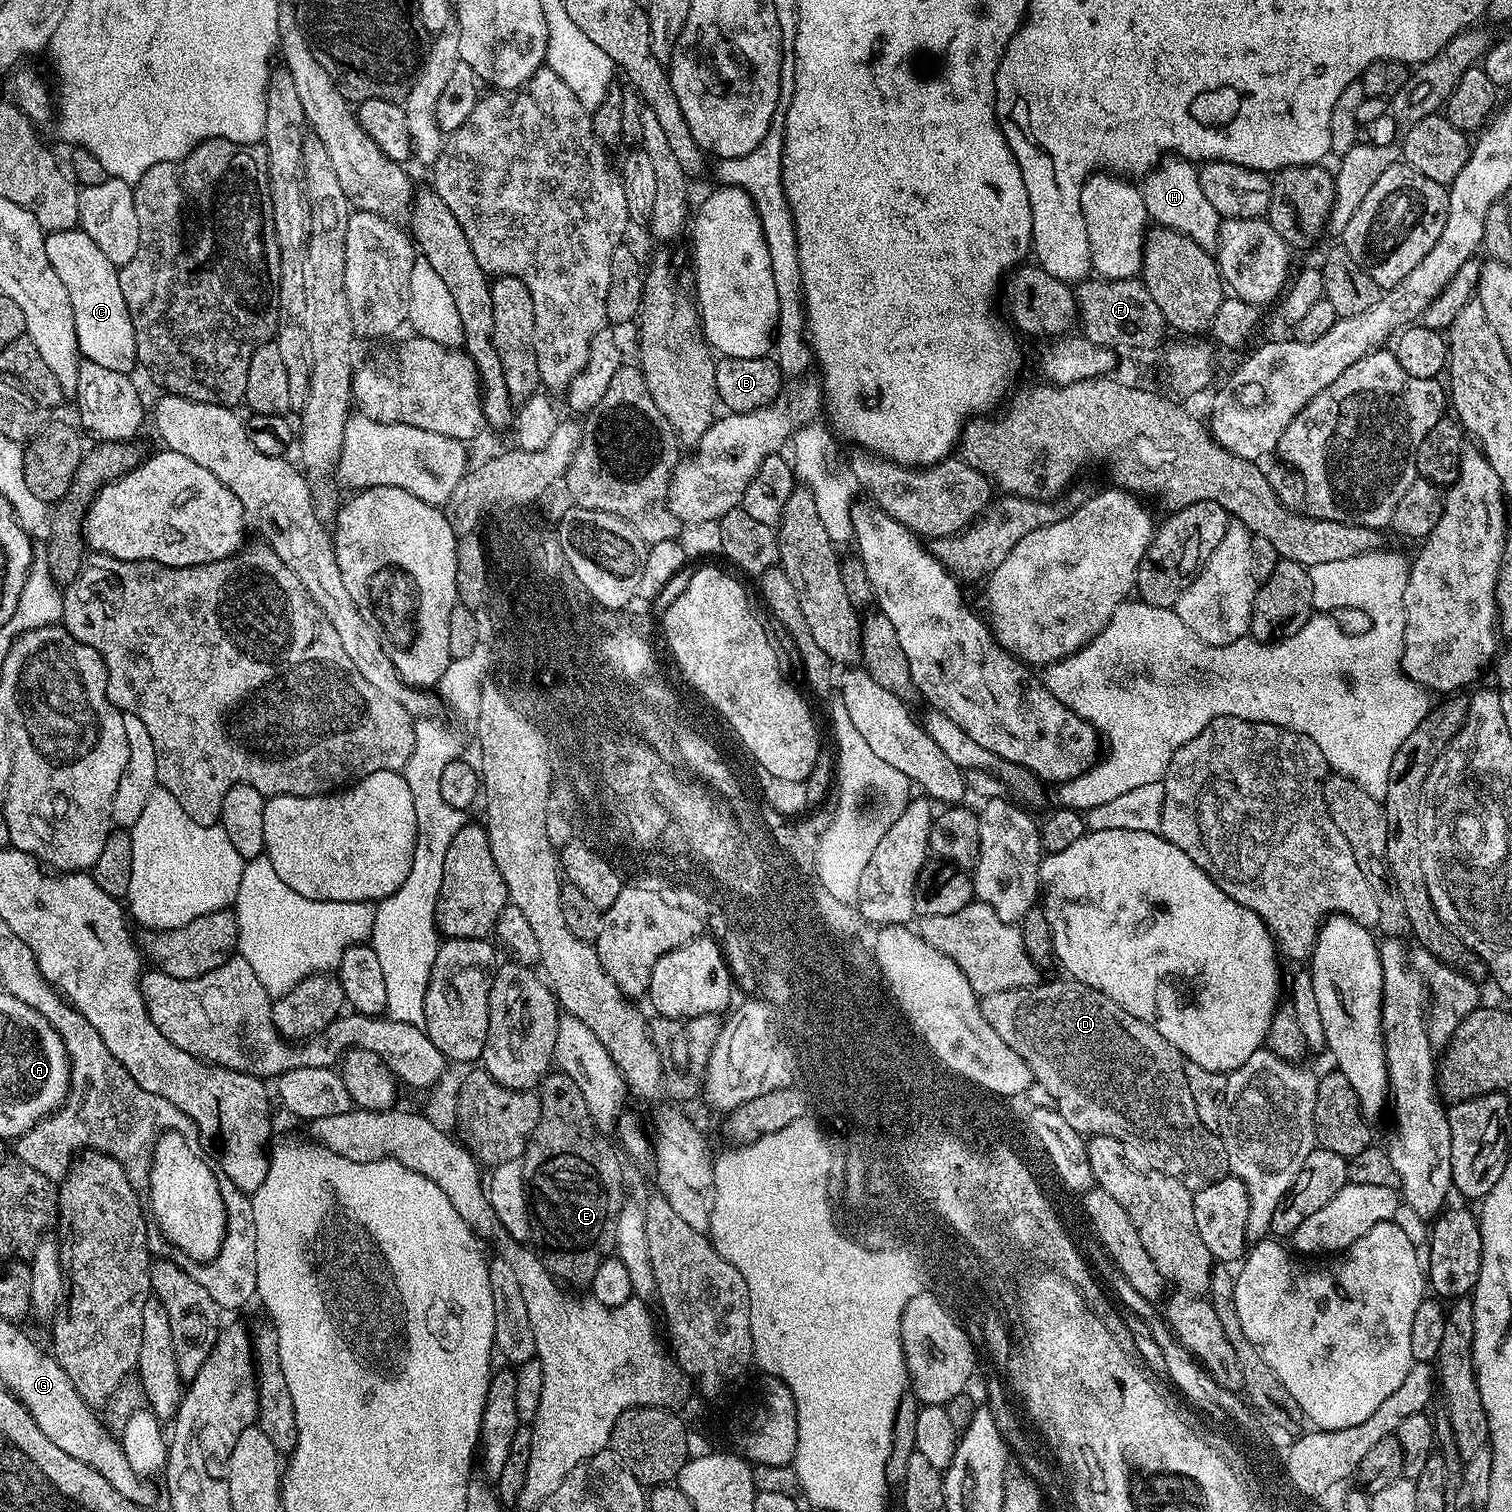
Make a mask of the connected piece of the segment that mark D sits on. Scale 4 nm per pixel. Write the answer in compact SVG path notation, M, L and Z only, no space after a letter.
M1045 979L1031 988L1011 988L1005 992L995 992L980 1000L980 1012L986 1018L986 1022L990 1026L994 1026L998 1038L1002 1038L1002 1042L1006 1042L1006 1046L1010 1046L1010 1050L1017 1052L1022 1058L1022 1062L1026 1062L1026 1066L1030 1066L1033 1081L1037 1085L1041 1084L1045 1094L1052 1099L1051 1107L1064 1117L1067 1125L1072 1126L1085 1138L1109 1136L1118 1138L1118 1142L1130 1142L1130 1146L1134 1146L1151 1167L1170 1174L1170 1178L1178 1178L1178 1182L1182 1182L1182 1186L1187 1188L1193 1190L1205 1188L1229 1175L1226 1146L1220 1141L1219 1135L1211 1132L1206 1126L1202 1126L1202 1122L1198 1118L1198 1109L1194 1107L1194 1098L1190 1095L1189 1084L1186 1083L1184 1055L1174 1046L1170 1046L1170 1042L1166 1042L1166 1038L1162 1038L1162 1034L1158 1034L1158 1030L1154 1030L1154 1026L1146 1026L1146 1022L1142 1022L1142 1018L1134 1018L1134 1014L1126 1014L1126 1010L1122 1010L1122 1006L1118 1006L1118 1002L1106 998L1106 994L1086 986L1081 980L1063 979Z

